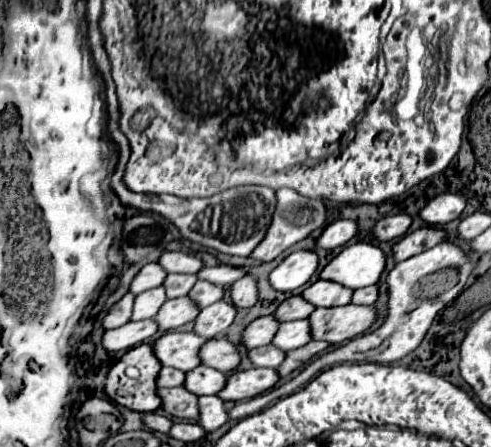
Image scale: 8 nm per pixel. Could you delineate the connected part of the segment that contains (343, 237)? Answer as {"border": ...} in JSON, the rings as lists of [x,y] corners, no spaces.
{"border":[[[336,220],[324,228],[324,232],[316,238],[316,248],[334,250],[346,246],[356,236],[356,222],[354,220]]]}

